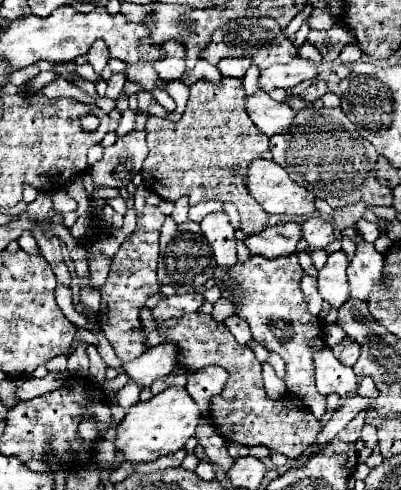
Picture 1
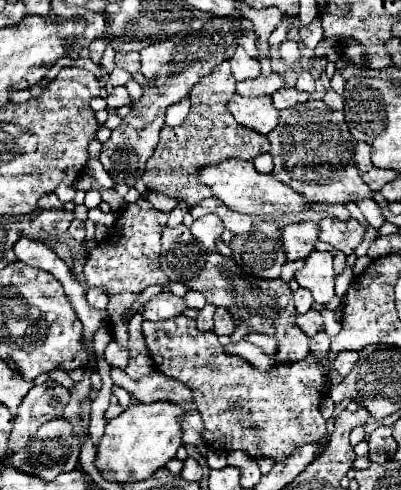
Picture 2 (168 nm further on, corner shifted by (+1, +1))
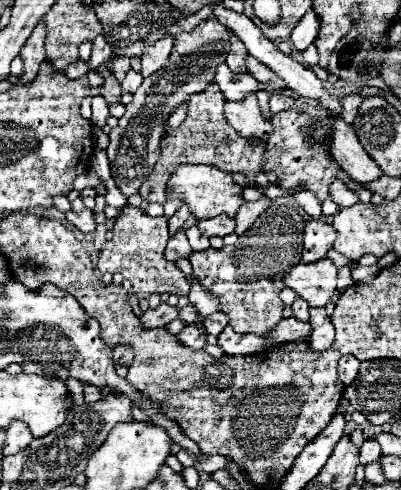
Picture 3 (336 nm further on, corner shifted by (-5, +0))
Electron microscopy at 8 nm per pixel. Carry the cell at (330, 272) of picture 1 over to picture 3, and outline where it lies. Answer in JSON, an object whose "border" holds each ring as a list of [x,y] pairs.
{"border":[[[330,259],[316,263],[298,263],[284,277],[284,285],[292,287],[310,307],[326,307],[336,293],[336,265]]]}

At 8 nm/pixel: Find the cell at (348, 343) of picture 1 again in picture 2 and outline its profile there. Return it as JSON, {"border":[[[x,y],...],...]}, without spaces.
{"border":[[[342,352],[342,354],[338,354],[336,360],[334,360],[334,368],[336,368],[336,372],[338,372],[340,376],[346,376],[346,374],[350,374],[350,370],[354,368],[356,360],[358,360],[358,352]]]}

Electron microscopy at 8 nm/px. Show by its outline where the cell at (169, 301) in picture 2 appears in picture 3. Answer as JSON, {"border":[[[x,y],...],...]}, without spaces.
{"border":[[[160,303],[156,309],[144,311],[144,315],[140,317],[140,323],[142,323],[146,329],[164,327],[164,325],[168,325],[170,321],[174,321],[174,319],[178,317],[178,313],[180,313],[178,307],[168,305],[168,303]]]}

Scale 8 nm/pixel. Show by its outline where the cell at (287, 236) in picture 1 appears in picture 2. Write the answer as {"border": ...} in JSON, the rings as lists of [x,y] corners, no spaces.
{"border":[[[300,222],[290,224],[282,230],[282,242],[288,254],[288,260],[306,260],[308,254],[314,250],[314,244],[318,240],[320,228],[314,222]]]}

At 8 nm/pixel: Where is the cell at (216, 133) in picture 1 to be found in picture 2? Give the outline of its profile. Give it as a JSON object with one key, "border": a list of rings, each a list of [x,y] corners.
{"border":[[[224,60],[192,87],[189,94],[190,114],[180,126],[162,128],[160,142],[146,162],[142,182],[146,184],[148,192],[178,196],[186,204],[196,204],[210,198],[210,190],[198,184],[198,164],[222,162],[228,158],[254,160],[260,152],[270,152],[270,142],[266,136],[258,136],[258,132],[250,132],[250,128],[234,124],[234,118],[230,112],[226,112],[226,104],[230,96],[234,96],[234,86],[236,80],[230,72],[230,62]]]}

